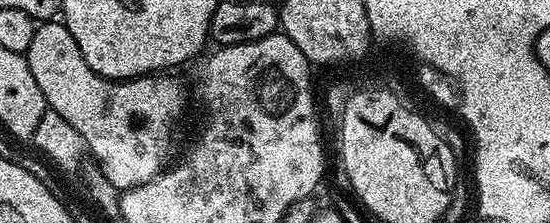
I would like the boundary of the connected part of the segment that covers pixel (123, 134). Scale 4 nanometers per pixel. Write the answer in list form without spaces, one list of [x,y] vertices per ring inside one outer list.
[[[45,20],[38,25],[28,52],[31,76],[39,84],[48,109],[59,112],[86,142],[93,161],[118,192],[133,190],[166,169],[173,129],[185,106],[185,90],[173,76],[142,76],[114,80],[99,76],[83,60],[75,36],[64,21]]]

